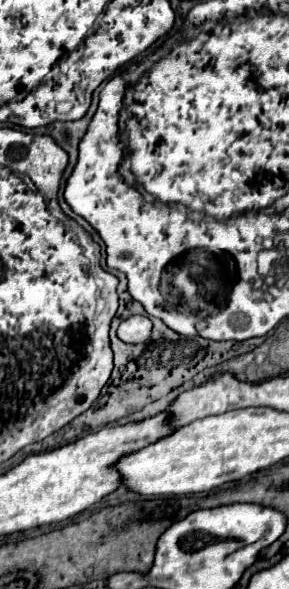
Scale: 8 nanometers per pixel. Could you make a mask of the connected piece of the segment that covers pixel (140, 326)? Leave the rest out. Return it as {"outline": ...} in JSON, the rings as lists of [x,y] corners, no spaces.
{"outline":[[[132,315],[124,319],[118,327],[118,337],[126,343],[140,343],[150,337],[152,321],[146,315]]]}

